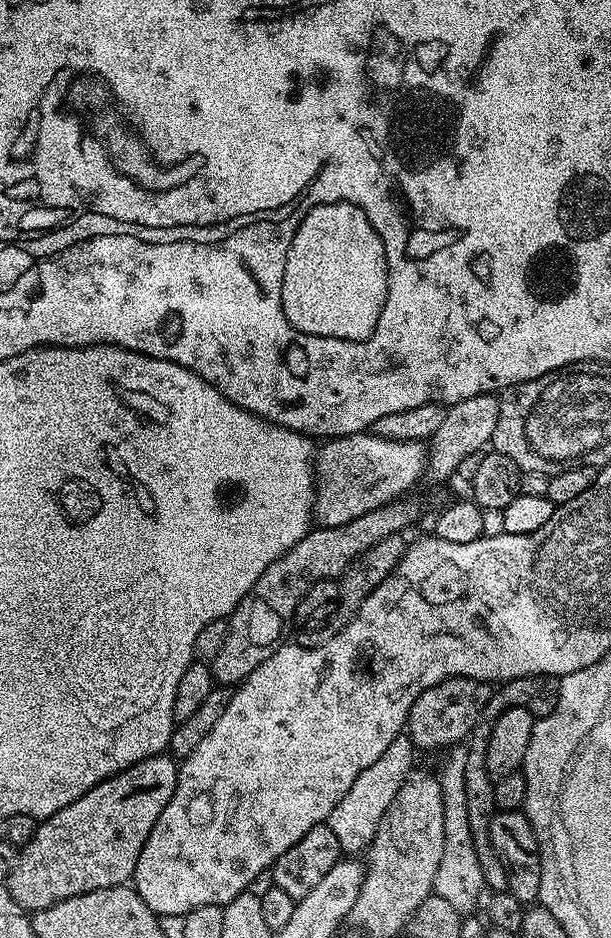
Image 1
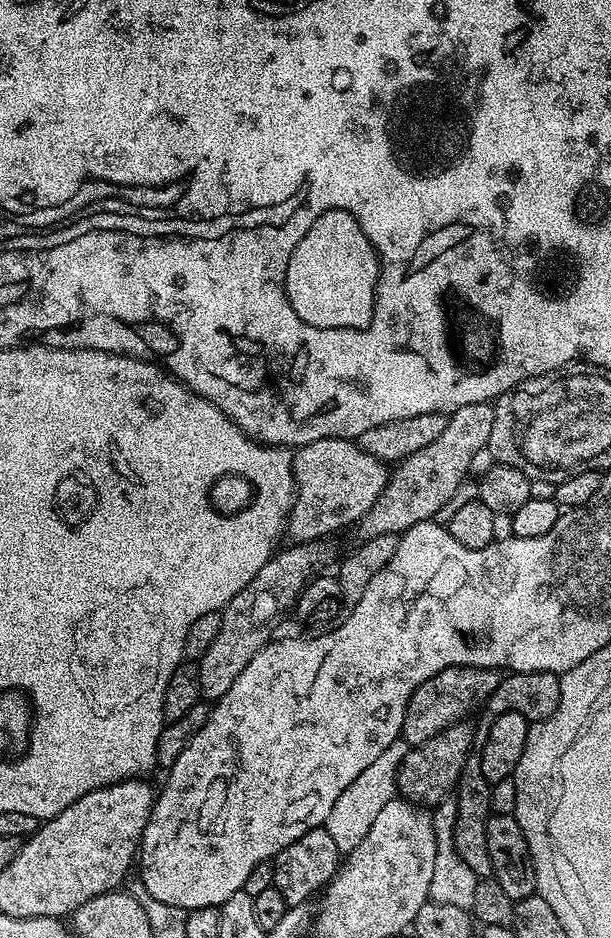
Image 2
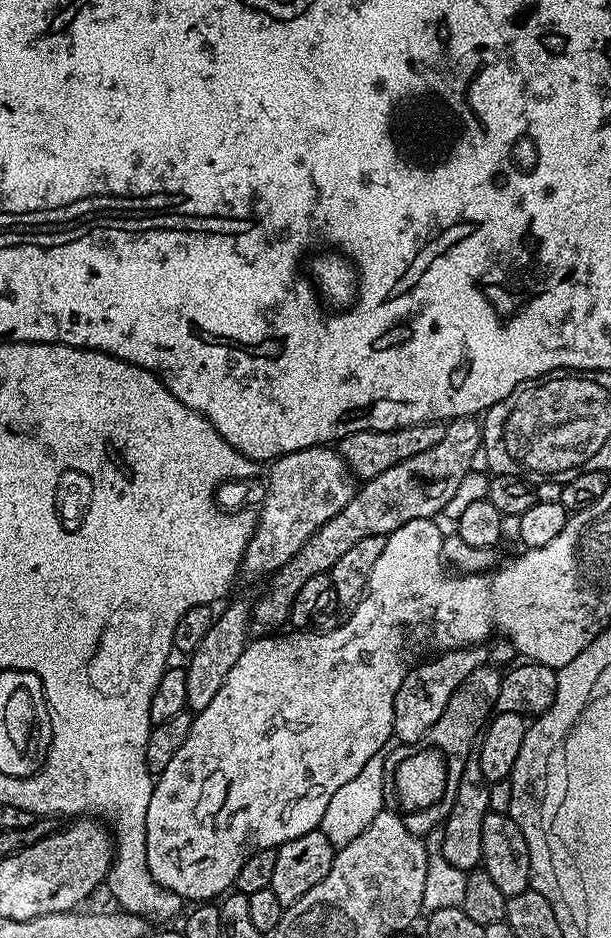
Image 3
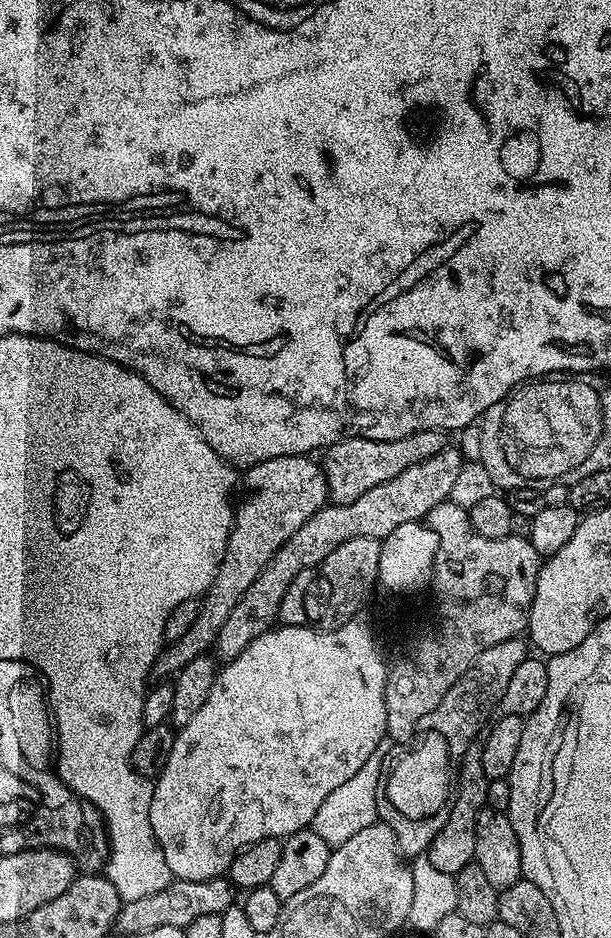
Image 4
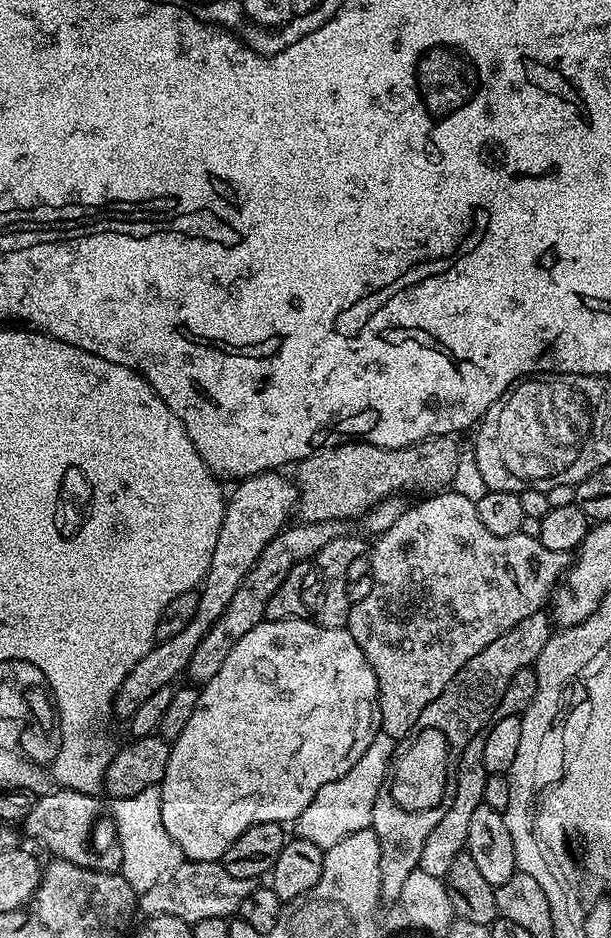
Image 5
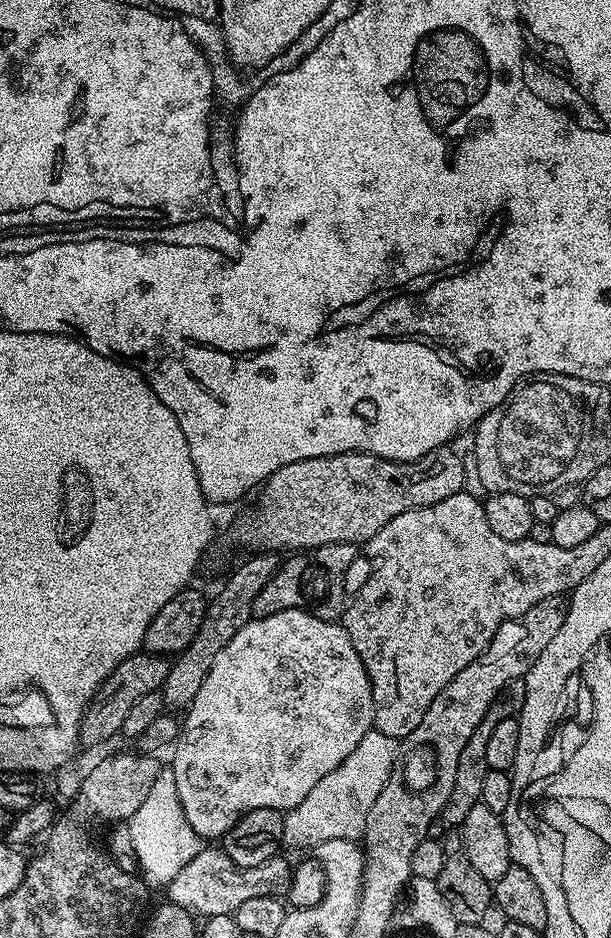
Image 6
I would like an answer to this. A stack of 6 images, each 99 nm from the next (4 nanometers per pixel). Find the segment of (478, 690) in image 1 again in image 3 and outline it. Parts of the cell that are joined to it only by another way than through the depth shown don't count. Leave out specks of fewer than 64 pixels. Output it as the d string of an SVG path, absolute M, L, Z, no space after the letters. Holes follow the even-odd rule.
M473 646L470 648L454 648L433 655L433 660L425 659L425 664L417 663L408 669L402 686L398 686L398 694L394 698L395 739L400 744L417 744L427 734L430 726L442 718L442 710L446 710L446 702L450 702L450 694L475 668L483 668L489 663L492 652L488 646Z

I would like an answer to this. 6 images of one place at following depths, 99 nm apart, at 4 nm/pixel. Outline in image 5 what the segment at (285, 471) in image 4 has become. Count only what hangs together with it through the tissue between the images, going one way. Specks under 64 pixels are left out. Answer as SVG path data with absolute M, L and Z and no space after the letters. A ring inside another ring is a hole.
M279 471L263 472L257 476L249 476L247 480L239 481L236 488L227 497L222 518L222 530L218 530L218 542L214 545L214 558L210 558L210 566L206 570L204 579L199 585L198 610L194 618L178 634L165 636L152 645L146 658L138 661L126 674L122 686L118 690L114 701L114 712L124 722L131 721L134 710L154 694L154 690L169 687L175 676L183 677L188 670L190 658L194 658L194 650L198 650L198 642L206 638L210 626L218 622L222 610L230 606L230 598L234 598L234 590L242 586L242 578L250 574L254 562L266 550L266 546L279 532L283 532L289 523L288 515L293 515L298 504L298 493L295 483L288 480Z

